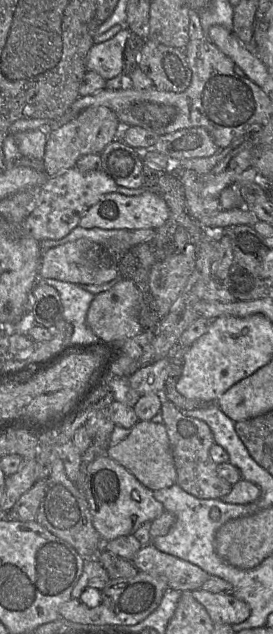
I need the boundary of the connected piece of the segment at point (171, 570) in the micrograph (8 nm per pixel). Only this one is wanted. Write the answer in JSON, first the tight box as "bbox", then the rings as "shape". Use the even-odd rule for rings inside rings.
{"bbox":[131,544,211,591],"shape":[[[152,544],[142,546],[131,562],[138,571],[164,580],[168,589],[177,591],[199,590],[211,576],[200,567],[164,553]]]}

